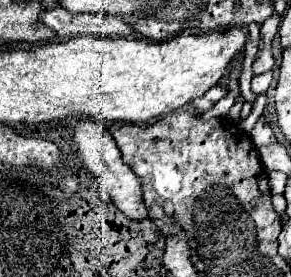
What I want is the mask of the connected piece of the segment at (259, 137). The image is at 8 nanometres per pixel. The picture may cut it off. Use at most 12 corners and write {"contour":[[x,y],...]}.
{"contour":[[259,118],[249,132],[255,146],[267,146],[275,142],[273,130]]}

